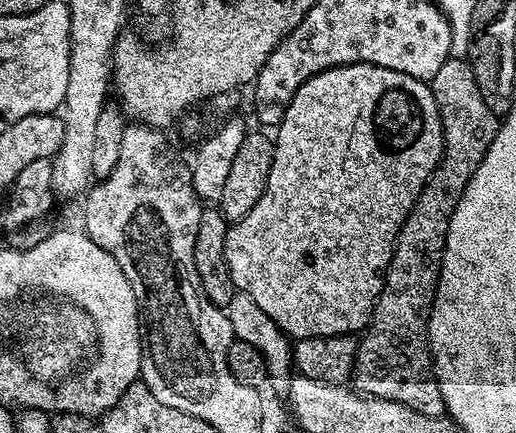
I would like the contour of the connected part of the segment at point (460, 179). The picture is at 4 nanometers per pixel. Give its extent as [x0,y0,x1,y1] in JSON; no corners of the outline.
[352,56,500,416]

